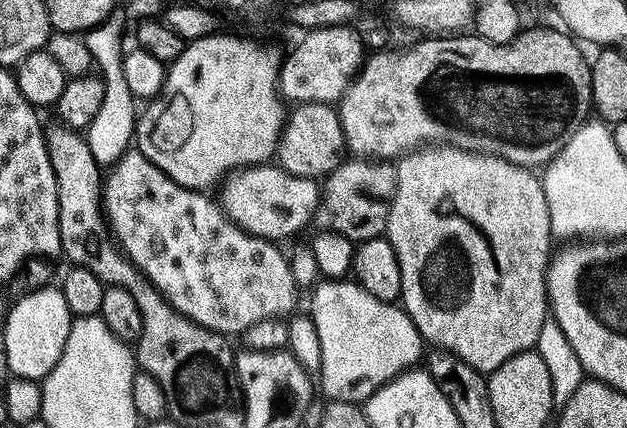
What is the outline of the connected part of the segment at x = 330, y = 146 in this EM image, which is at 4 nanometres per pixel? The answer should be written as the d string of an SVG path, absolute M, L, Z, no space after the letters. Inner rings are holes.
M301 103L292 109L287 113L284 129L280 132L280 145L276 148L275 159L279 167L295 176L328 176L346 156L346 141L339 111L331 104Z

